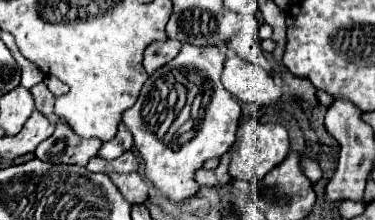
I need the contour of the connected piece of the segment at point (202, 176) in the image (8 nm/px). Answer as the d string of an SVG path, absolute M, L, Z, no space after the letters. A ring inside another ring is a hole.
M230 149L230 151L220 159L218 169L214 169L214 171L200 169L200 171L196 173L196 181L198 181L200 185L204 185L204 187L222 187L222 185L230 183L230 175L228 175L228 165L226 165L226 163L228 163L232 151L234 151L234 149Z

